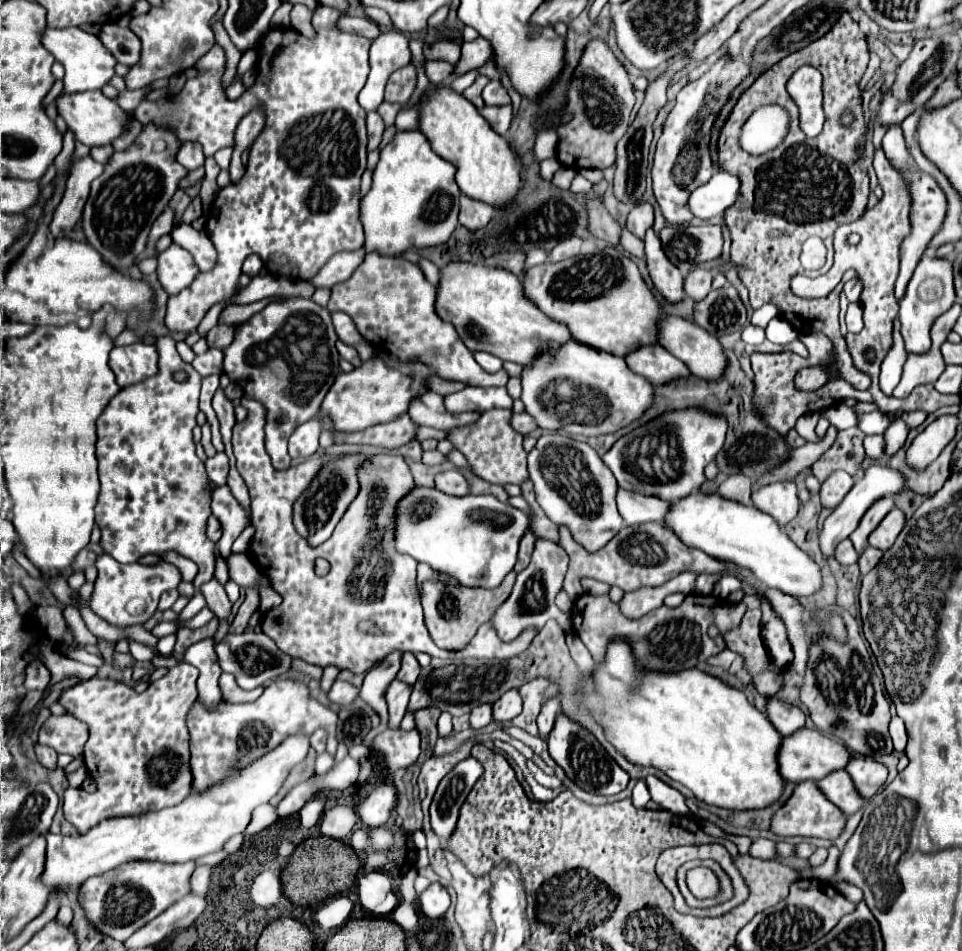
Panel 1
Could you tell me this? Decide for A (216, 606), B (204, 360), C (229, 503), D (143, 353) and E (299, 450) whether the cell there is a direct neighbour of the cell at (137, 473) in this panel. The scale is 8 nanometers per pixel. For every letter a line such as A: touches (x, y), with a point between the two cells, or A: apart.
A: touches (205, 583)
B: touches (196, 370)
C: touches (211, 502)
D: touches (137, 381)
E: apart

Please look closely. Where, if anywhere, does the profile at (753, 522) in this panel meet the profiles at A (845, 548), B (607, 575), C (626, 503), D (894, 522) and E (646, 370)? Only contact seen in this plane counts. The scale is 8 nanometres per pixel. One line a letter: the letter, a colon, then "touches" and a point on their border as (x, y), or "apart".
A: apart
B: touches (703, 551)
C: touches (665, 512)
D: apart
E: apart

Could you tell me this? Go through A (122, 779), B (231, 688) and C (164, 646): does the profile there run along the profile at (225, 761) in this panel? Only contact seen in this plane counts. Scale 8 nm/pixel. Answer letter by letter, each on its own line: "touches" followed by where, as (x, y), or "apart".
A: touches (189, 745)
B: touches (244, 702)
C: apart

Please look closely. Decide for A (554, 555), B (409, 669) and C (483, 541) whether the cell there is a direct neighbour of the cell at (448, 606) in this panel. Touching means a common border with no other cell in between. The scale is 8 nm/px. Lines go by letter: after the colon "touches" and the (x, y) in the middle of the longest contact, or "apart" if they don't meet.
A: touches (508, 596)
B: apart
C: touches (480, 586)

